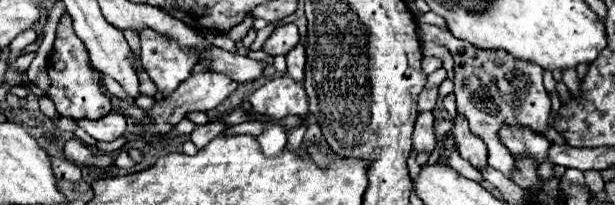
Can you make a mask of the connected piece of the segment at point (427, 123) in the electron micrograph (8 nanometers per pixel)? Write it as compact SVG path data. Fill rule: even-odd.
M420 113L416 119L414 135L412 135L414 151L416 153L432 153L436 149L436 135L434 135L434 117L432 113Z

